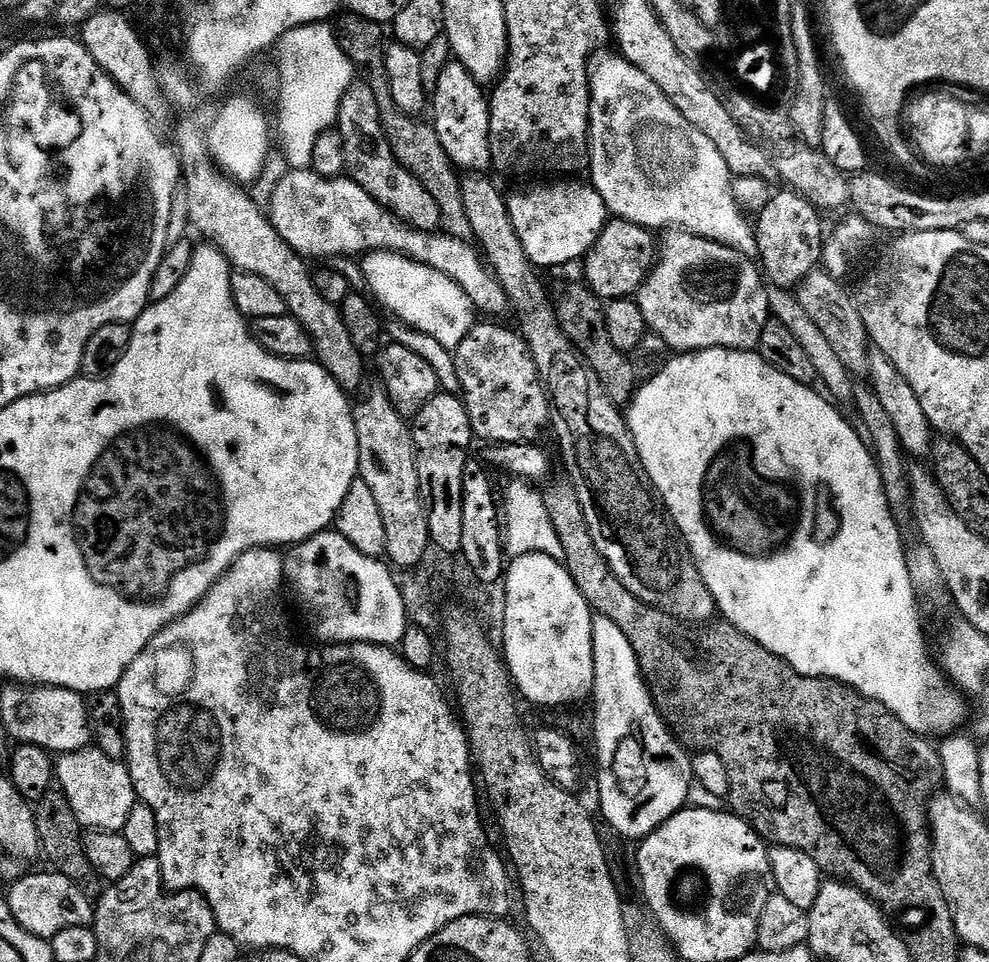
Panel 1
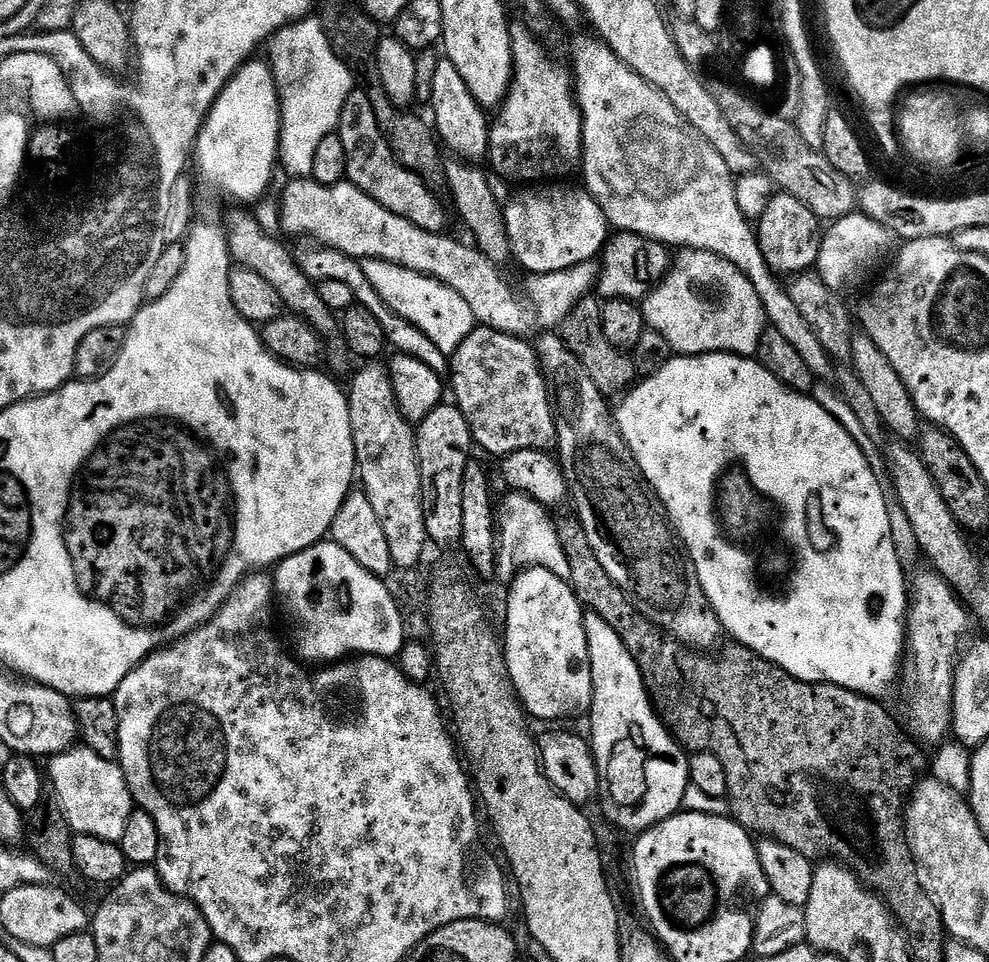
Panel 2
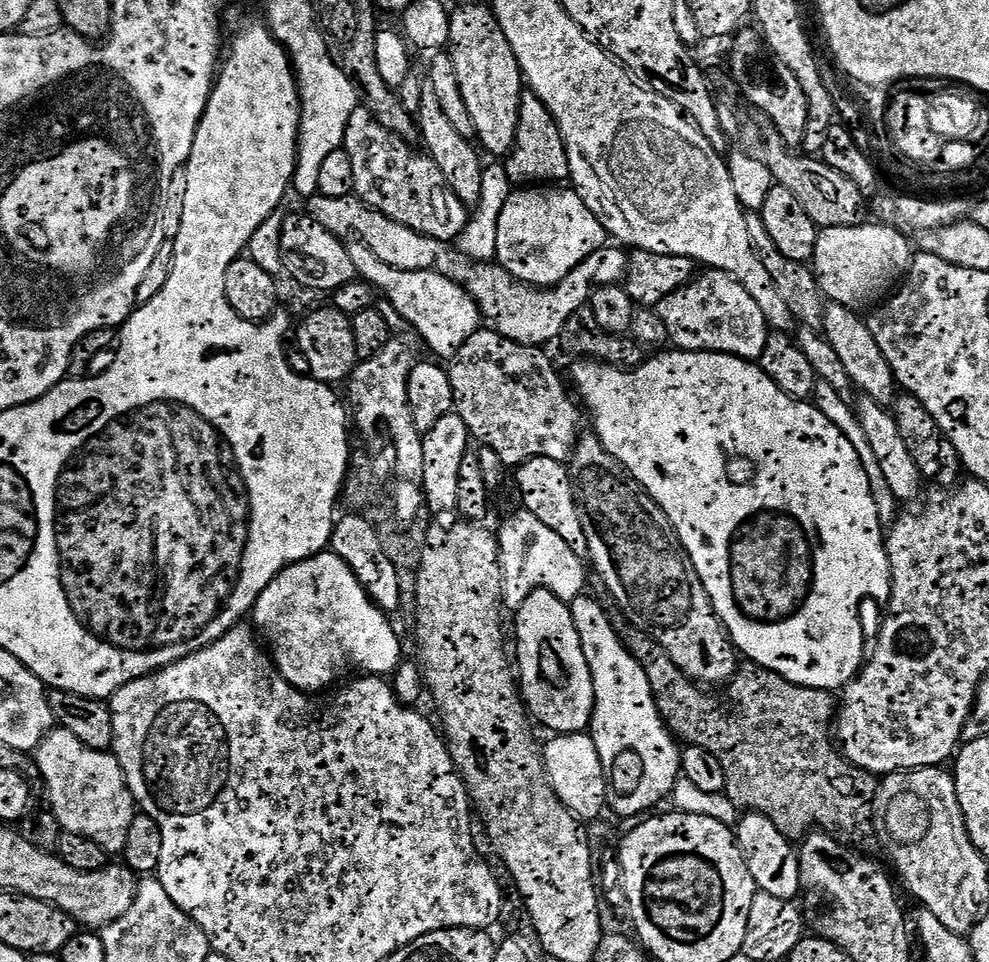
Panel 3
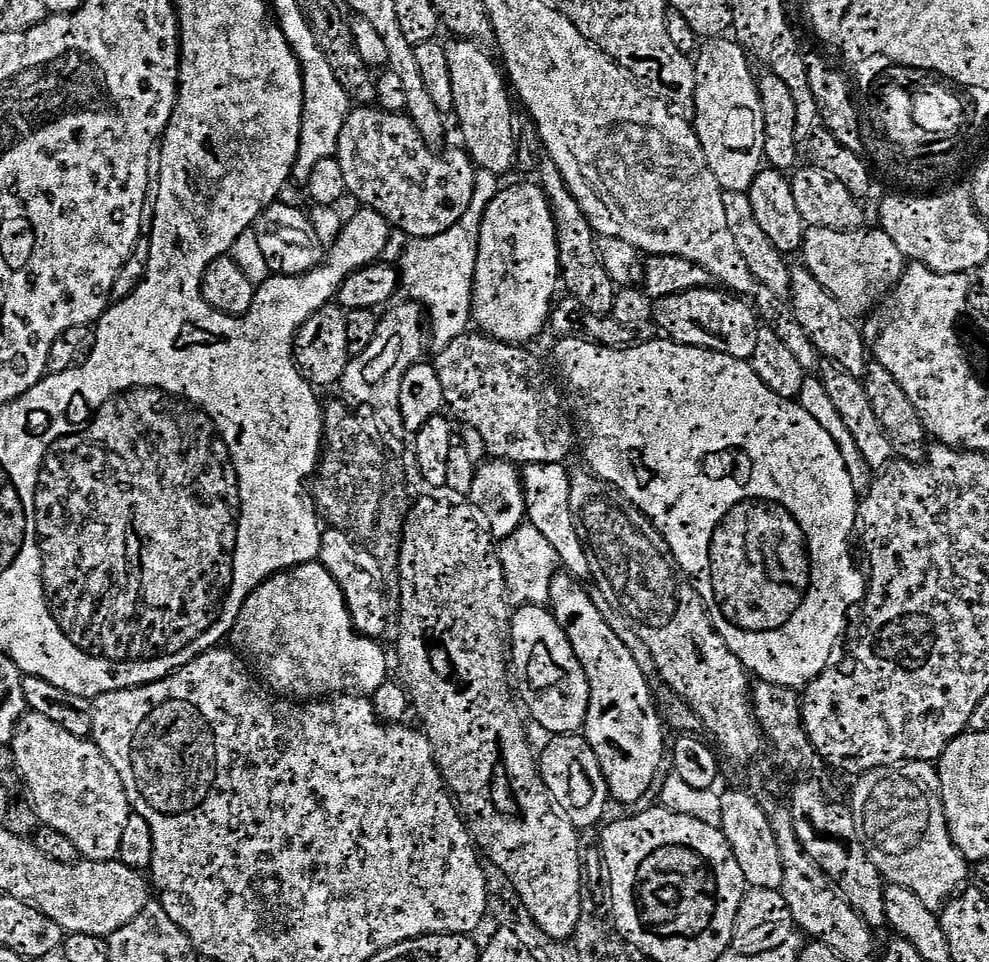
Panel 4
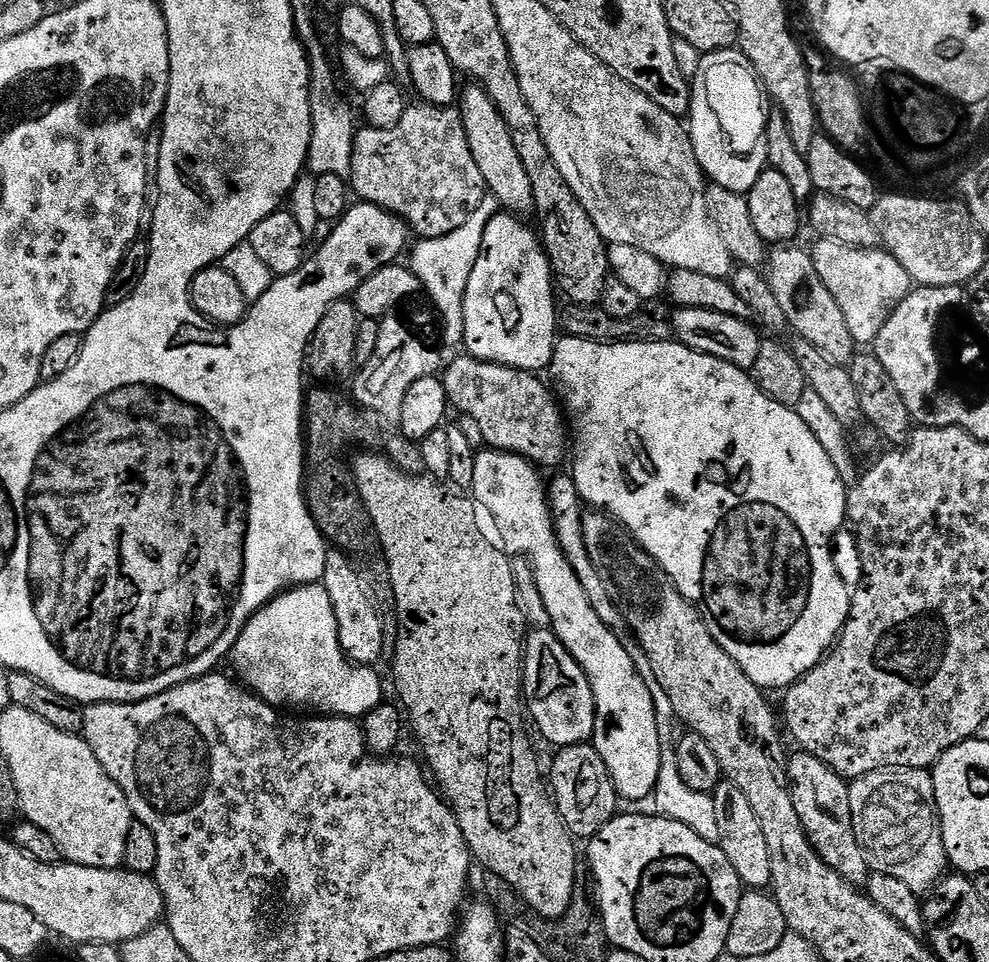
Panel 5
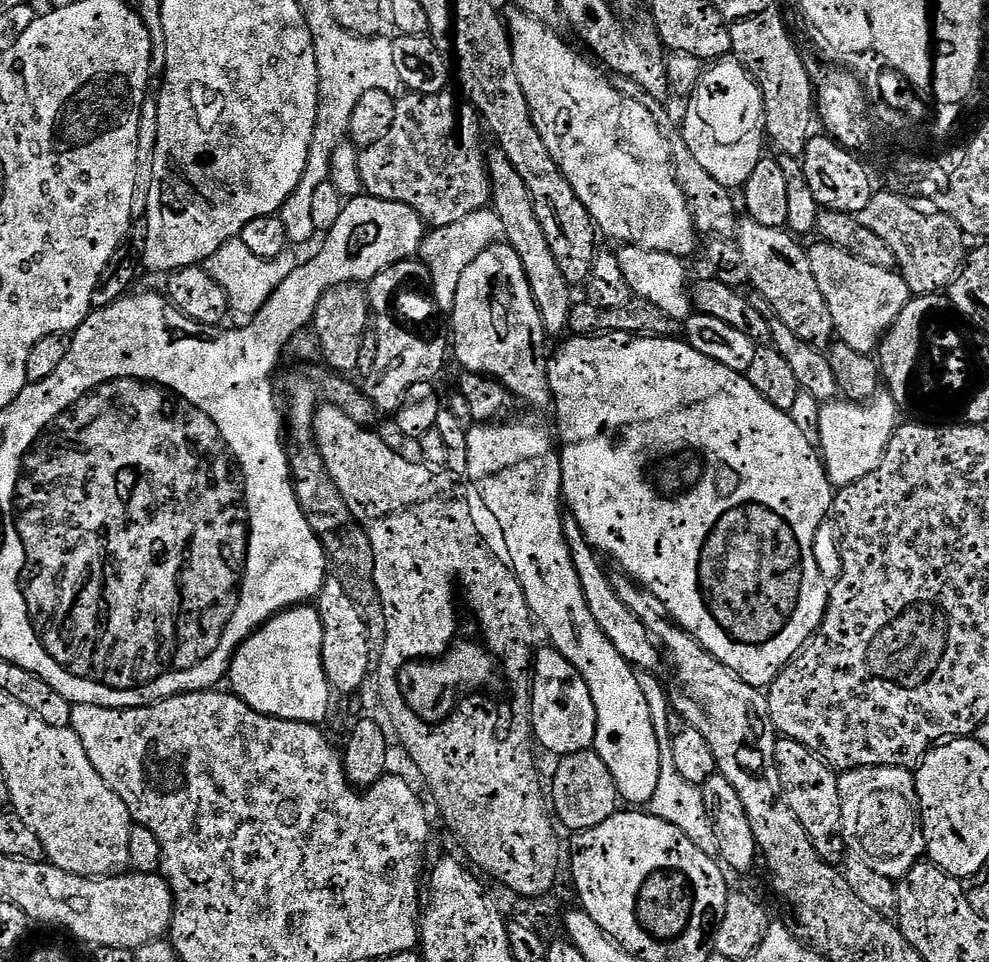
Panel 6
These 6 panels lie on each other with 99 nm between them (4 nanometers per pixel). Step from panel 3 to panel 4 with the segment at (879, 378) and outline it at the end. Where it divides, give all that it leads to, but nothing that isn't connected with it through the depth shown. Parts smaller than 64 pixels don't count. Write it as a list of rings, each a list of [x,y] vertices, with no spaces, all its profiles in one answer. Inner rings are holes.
[[[800,266],[790,276],[790,288],[792,284],[792,313],[796,316],[798,326],[806,330],[808,337],[812,339],[817,353],[824,356],[835,367],[843,368],[845,372],[863,377],[870,364],[870,348],[864,345],[864,336],[856,329],[857,321],[844,307],[839,304],[829,292],[821,286],[818,278],[808,273],[808,269]],[[856,323],[856,324],[855,324]]]

